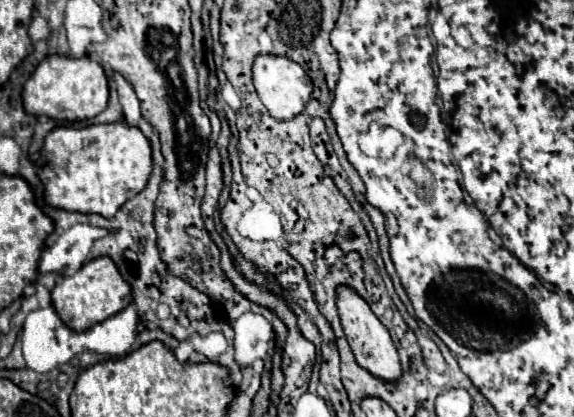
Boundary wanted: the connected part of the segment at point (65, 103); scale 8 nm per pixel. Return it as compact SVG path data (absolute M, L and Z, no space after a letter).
M50 55L46 57L22 89L24 111L30 115L44 115L58 121L82 121L102 113L108 105L108 79L100 63L90 57L72 59Z

